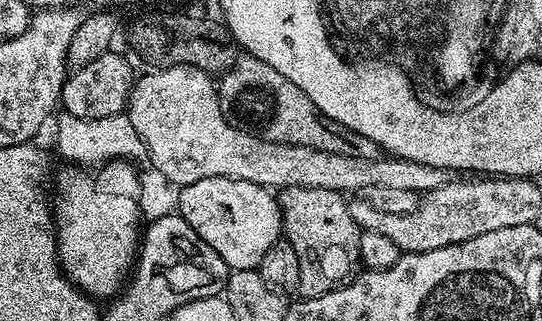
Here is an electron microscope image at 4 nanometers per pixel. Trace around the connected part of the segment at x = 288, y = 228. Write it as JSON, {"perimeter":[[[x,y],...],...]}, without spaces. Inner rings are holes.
{"perimeter":[[[286,186],[280,191],[283,237],[299,256],[299,288],[301,298],[323,296],[352,282],[359,270],[359,236],[361,230],[351,220],[349,202],[327,188]]]}

